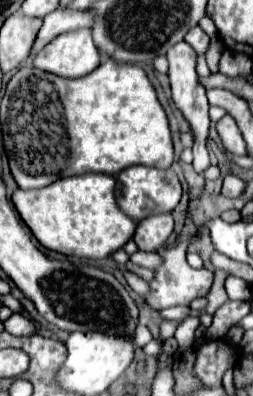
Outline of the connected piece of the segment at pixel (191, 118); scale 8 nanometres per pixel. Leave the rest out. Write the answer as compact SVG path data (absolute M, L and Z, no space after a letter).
M178 42L176 46L172 46L168 50L168 76L170 76L170 86L172 86L172 100L176 104L176 108L182 112L182 116L186 118L186 122L192 128L194 134L194 146L192 146L192 154L194 154L194 170L202 172L210 166L210 158L208 158L208 150L206 150L206 140L208 140L208 128L210 128L210 118L208 118L208 98L206 98L206 90L198 84L198 74L196 74L196 52L192 50L190 44L186 42Z

